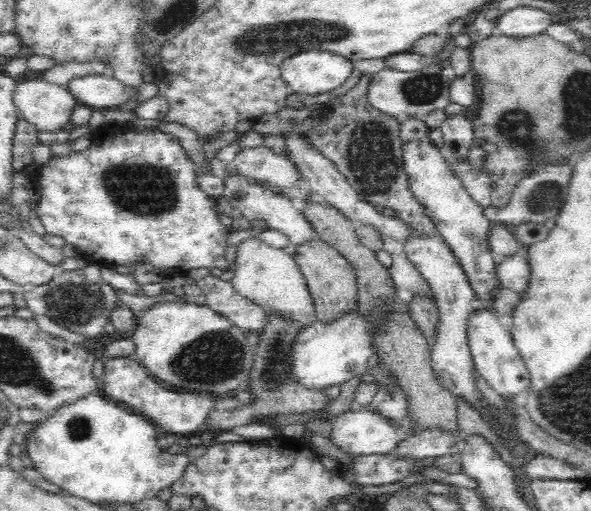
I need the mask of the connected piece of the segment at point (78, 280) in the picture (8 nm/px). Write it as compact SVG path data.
M92 262L91 265L72 272L59 271L49 284L25 290L23 299L26 308L34 314L47 316L55 324L71 332L81 332L83 326L87 328L89 324L93 324L93 320L103 312L112 314L119 302L114 289L101 279L101 268L103 266Z

